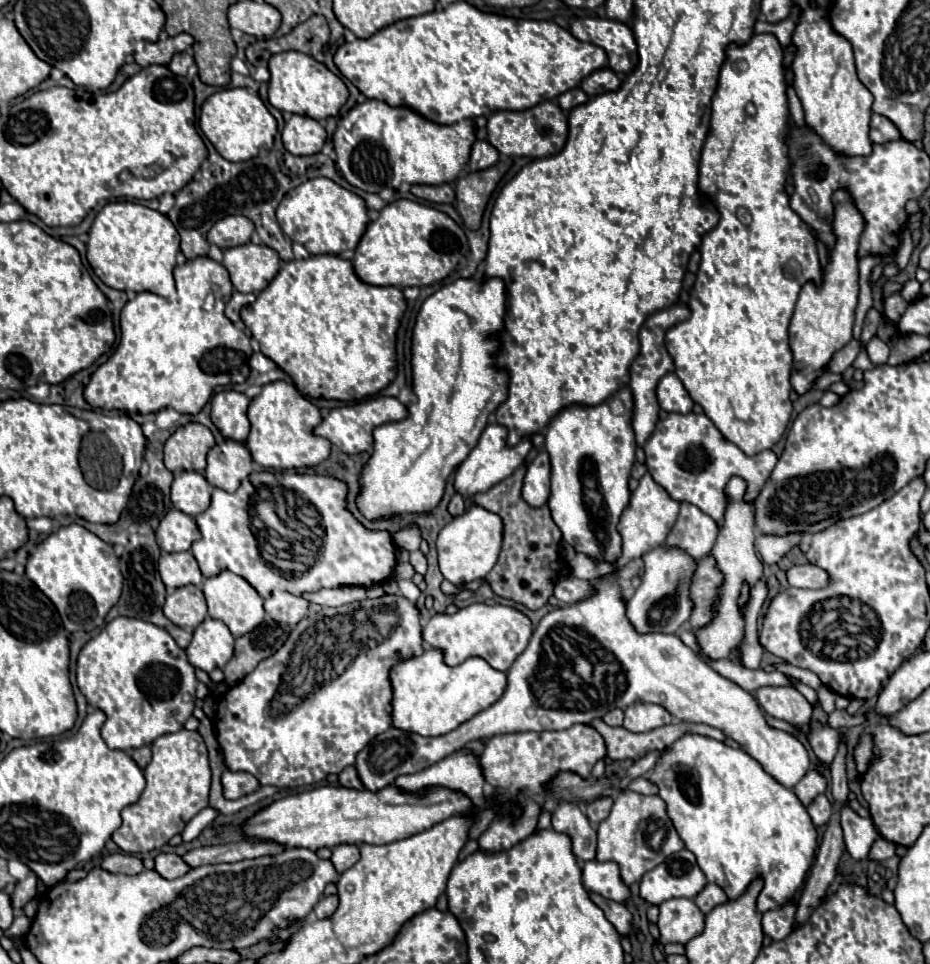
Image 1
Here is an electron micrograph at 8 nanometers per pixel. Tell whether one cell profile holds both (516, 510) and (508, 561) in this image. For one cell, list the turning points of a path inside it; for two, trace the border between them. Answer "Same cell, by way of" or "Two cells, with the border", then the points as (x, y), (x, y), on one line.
Same cell, by way of (523, 541)

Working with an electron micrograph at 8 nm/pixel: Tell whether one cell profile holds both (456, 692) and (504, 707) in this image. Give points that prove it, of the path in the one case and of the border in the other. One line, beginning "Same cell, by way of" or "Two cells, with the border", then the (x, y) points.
Two cells, with the border (463, 723), (473, 718), (475, 714), (485, 710), (485, 708), (495, 704), (505, 693), (507, 679)

